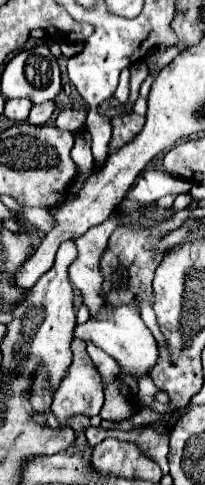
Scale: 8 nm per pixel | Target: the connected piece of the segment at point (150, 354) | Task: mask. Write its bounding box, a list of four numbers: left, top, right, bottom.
[74,305,160,379]

